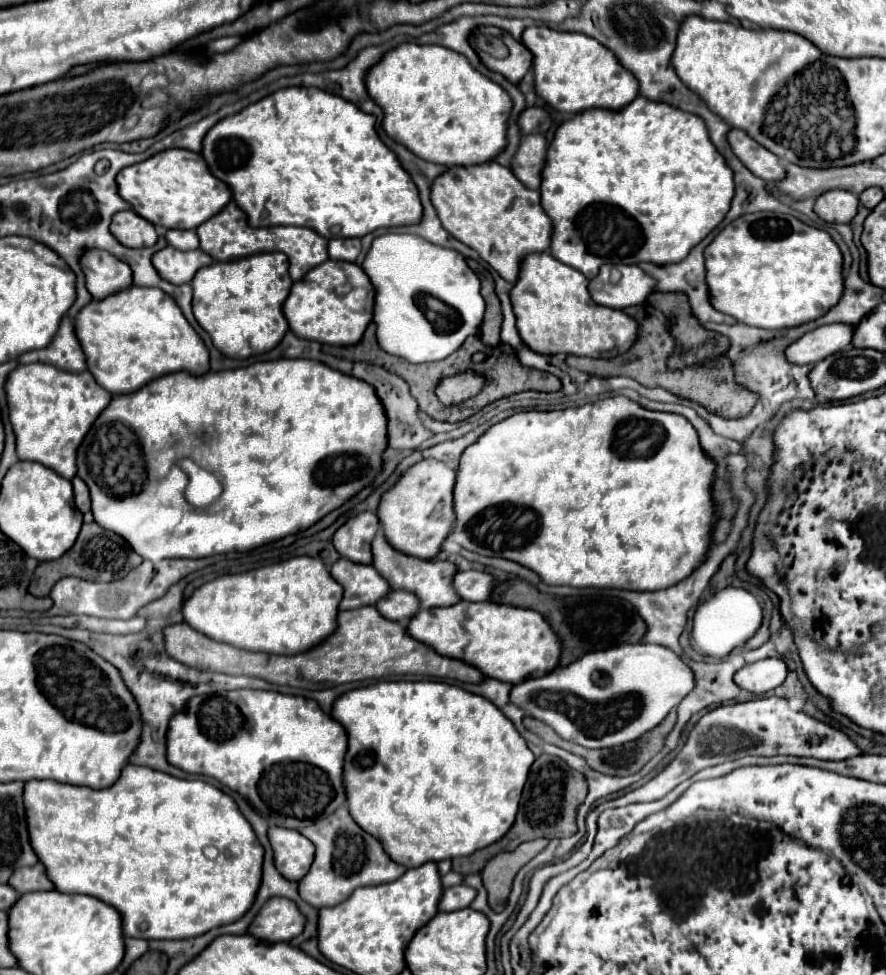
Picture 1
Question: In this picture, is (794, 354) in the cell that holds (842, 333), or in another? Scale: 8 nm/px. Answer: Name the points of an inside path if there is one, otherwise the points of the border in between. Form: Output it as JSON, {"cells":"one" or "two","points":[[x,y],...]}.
{"cells":"one","points":[[817,342]]}

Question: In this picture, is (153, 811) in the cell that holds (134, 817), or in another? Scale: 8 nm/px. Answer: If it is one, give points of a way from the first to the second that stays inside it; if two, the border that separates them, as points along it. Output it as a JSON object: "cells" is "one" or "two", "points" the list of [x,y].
{"cells":"one","points":[[143,815]]}

